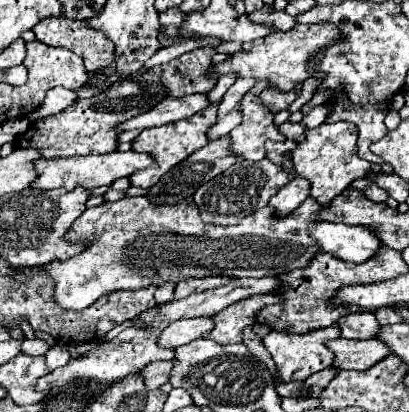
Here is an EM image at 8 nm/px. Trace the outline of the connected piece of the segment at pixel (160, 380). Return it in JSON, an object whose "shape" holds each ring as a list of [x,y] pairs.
{"shape":[[[172,360],[170,362],[156,362],[156,364],[148,364],[144,370],[140,370],[138,374],[144,378],[144,386],[148,390],[156,390],[162,384],[166,384],[172,364],[174,364]]]}

